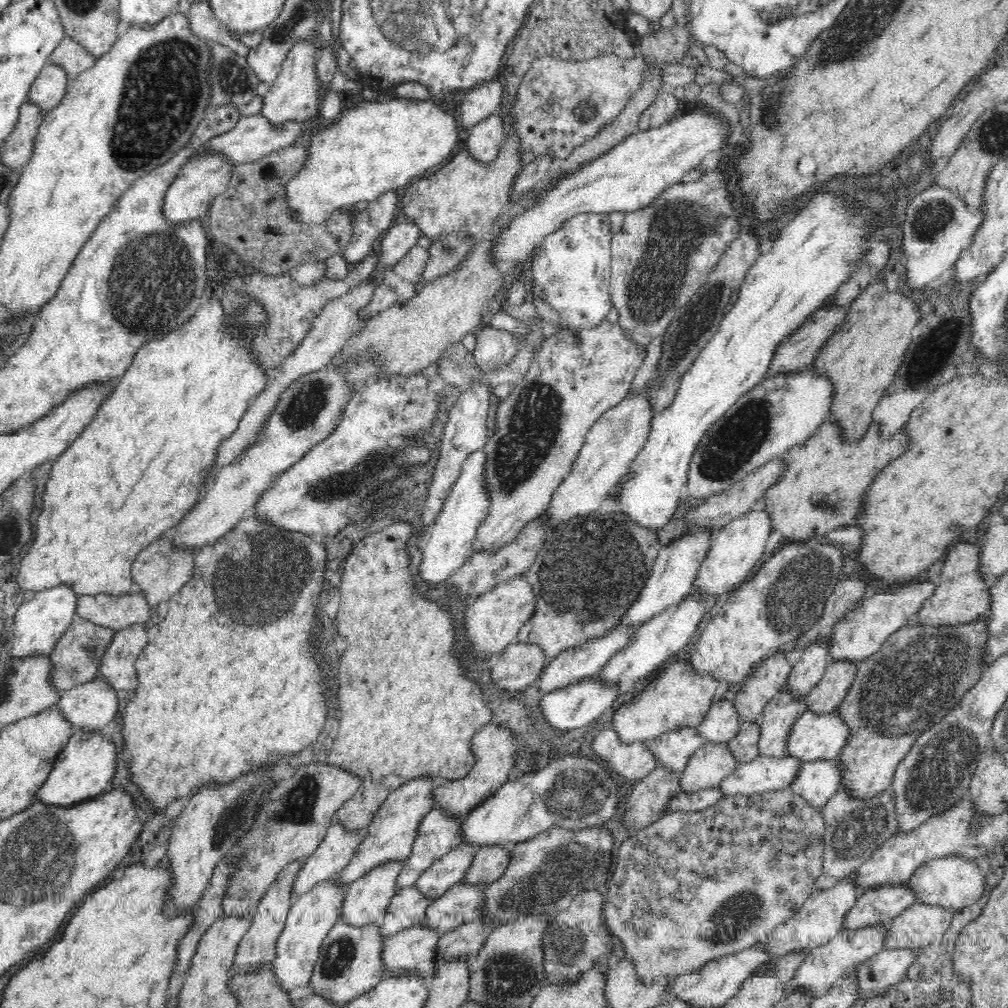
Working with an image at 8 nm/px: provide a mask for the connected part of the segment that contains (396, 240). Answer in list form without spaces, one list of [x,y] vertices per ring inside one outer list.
[[[397,220],[383,232],[379,244],[380,264],[386,268],[392,268],[409,248],[417,244],[421,232],[414,224]]]

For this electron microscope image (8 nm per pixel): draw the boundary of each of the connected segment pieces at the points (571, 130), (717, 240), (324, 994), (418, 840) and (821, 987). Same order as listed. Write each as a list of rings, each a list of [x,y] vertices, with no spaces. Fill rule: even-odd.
[[[642,52],[636,53],[633,57],[620,57],[611,53],[610,56],[600,56],[600,58],[592,58],[586,62],[564,62],[560,58],[556,60],[552,56],[542,56],[542,62],[540,58],[530,62],[530,68],[522,76],[511,101],[509,96],[505,96],[500,106],[500,113],[507,131],[513,131],[513,134],[517,136],[519,148],[527,159],[549,156],[553,160],[566,160],[576,148],[596,138],[606,126],[612,126],[618,122],[630,98],[640,92],[642,84],[647,82],[649,75],[655,69],[660,69],[661,88],[673,90],[678,86],[684,87],[696,79],[696,72],[694,72],[696,66],[687,67],[682,62],[662,63],[661,65],[646,59]]]
[[[710,169],[702,170],[700,178],[693,182],[676,183],[664,189],[650,204],[644,205],[640,210],[626,213],[622,223],[621,231],[613,234],[611,238],[611,285],[609,292],[611,294],[611,303],[618,310],[619,327],[625,334],[625,338],[633,342],[639,348],[646,348],[648,344],[652,344],[652,340],[656,340],[658,336],[665,332],[667,326],[674,320],[676,310],[684,306],[688,299],[701,287],[706,280],[708,273],[716,266],[718,259],[726,252],[730,242],[738,238],[742,233],[740,222],[736,217],[735,208],[732,208],[731,200],[728,196],[727,184],[724,184],[724,175],[717,170],[714,172]]]
[[[338,922],[324,937],[319,958],[309,980],[307,991],[323,998],[334,1006],[341,1006],[374,988],[384,978],[384,965],[380,962],[380,928],[376,925],[363,928],[348,927]]]
[[[439,810],[428,811],[417,824],[411,853],[401,861],[401,869],[393,882],[396,892],[412,887],[414,881],[432,862],[462,844],[458,818],[451,818]]]
[[[873,927],[855,932],[842,929],[828,944],[823,944],[806,954],[804,962],[795,970],[793,977],[785,982],[782,998],[798,994],[798,992],[812,996],[812,998],[824,996],[837,981],[884,949],[883,938],[887,929],[885,927]]]

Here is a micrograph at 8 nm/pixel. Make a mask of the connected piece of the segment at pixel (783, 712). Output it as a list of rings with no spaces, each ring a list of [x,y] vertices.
[[[784,690],[764,705],[759,718],[759,737],[757,738],[757,754],[766,758],[784,758],[787,756],[785,740],[789,728],[799,714],[806,709],[806,702],[792,700]]]

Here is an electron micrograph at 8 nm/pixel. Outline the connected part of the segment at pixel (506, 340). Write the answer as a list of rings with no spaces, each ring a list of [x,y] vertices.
[[[487,324],[475,332],[477,339],[471,353],[474,365],[483,374],[497,373],[497,370],[515,355],[517,340],[510,332],[492,328]]]

